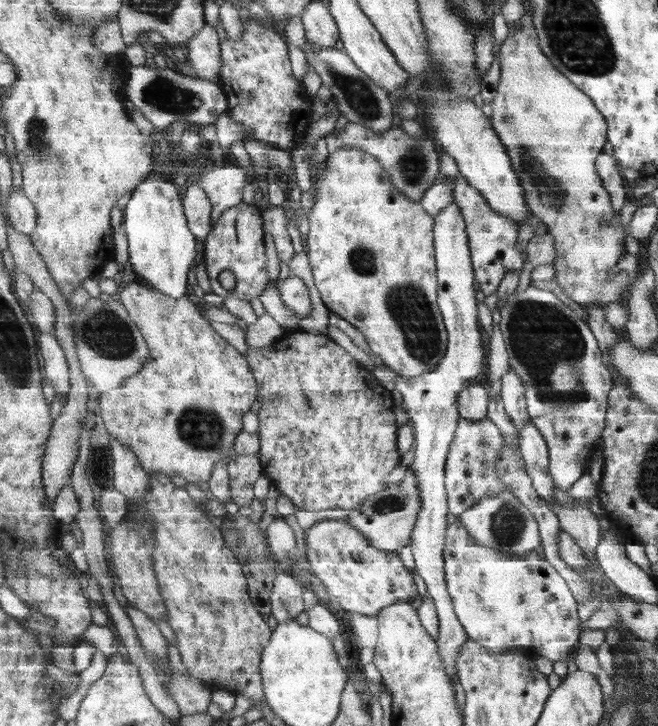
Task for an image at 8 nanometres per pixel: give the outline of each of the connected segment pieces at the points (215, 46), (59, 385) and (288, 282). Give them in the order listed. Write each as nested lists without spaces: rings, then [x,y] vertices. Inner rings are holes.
[[[205,25],[191,40],[188,41],[187,60],[195,74],[201,79],[220,84],[222,61],[221,38],[213,26]]]
[[[39,332],[38,337],[41,342],[41,354],[45,376],[51,381],[56,392],[65,396],[65,401],[67,401],[72,384],[65,350],[57,341],[55,335],[51,335],[48,332]]]
[[[289,276],[285,280],[277,279],[276,282],[284,303],[294,314],[299,318],[309,318],[309,314],[313,312],[313,303],[305,282],[297,276]]]

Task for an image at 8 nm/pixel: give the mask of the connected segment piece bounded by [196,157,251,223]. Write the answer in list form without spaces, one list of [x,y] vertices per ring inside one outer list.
[[[229,157],[220,165],[203,171],[196,182],[204,187],[213,206],[213,222],[217,223],[225,210],[243,203],[243,188],[251,182],[246,170]]]

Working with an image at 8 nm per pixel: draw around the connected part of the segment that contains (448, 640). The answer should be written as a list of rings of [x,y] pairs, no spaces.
[[[455,198],[451,207],[441,211],[434,219],[433,234],[439,282],[438,302],[448,330],[448,350],[440,365],[432,372],[413,377],[399,375],[395,378],[395,389],[403,399],[399,406],[405,410],[413,429],[416,447],[414,461],[410,466],[416,472],[422,496],[422,511],[418,515],[410,548],[415,558],[416,572],[426,583],[429,596],[436,602],[435,606],[440,618],[440,637],[437,640],[445,670],[451,678],[453,674],[458,674],[457,661],[463,645],[470,638],[456,613],[446,579],[444,548],[450,512],[446,491],[446,460],[451,443],[456,437],[459,419],[462,417],[458,405],[459,393],[469,384],[475,383],[473,378],[479,378],[487,370],[487,358],[479,323],[481,317],[477,314],[475,270],[468,231],[465,218]]]

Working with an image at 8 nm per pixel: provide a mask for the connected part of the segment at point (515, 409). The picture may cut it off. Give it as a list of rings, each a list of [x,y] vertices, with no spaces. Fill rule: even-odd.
[[[509,369],[502,378],[502,401],[505,405],[505,414],[509,417],[515,432],[520,432],[528,421],[526,400],[521,379],[513,370]]]

